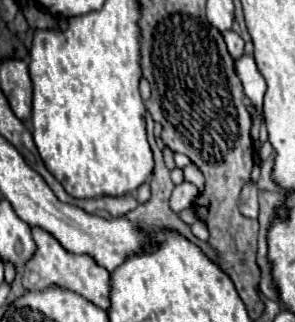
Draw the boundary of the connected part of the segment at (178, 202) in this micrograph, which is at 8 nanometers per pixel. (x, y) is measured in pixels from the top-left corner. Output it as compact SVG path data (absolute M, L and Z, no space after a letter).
M182 181L182 183L176 185L174 191L172 191L170 207L172 207L176 213L180 213L182 209L190 207L190 205L196 201L196 197L198 197L198 189L196 189L192 183Z

